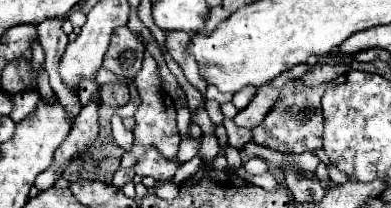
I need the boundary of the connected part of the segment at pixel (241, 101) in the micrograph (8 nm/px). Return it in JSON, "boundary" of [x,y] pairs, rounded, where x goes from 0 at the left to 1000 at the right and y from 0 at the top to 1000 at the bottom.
{"boundary":[[[647,418],[616,428],[616,438],[606,438],[606,457],[596,457],[596,505],[601,505],[606,524],[621,524],[627,505],[637,505],[637,486],[642,486],[642,466],[647,466],[647,457],[652,457]]]}

